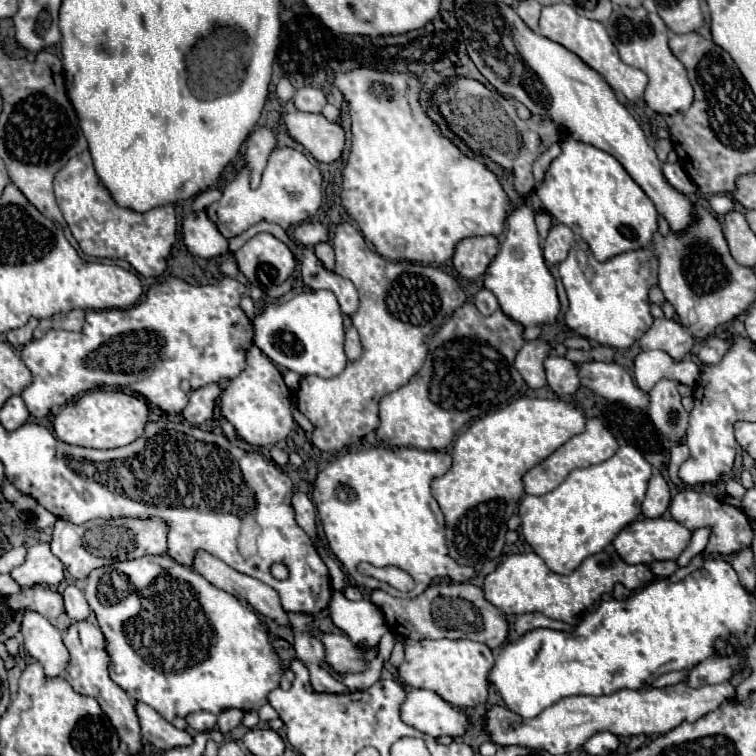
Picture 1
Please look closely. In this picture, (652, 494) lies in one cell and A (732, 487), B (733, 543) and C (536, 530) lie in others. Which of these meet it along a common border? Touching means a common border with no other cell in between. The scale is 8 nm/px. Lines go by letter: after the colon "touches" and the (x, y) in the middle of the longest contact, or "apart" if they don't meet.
A: apart
B: touches (669, 503)
C: touches (645, 494)

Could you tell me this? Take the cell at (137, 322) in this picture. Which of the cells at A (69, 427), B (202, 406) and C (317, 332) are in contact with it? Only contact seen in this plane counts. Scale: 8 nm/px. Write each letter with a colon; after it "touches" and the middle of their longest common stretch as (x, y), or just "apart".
A: touches (105, 387)
B: touches (206, 385)
C: touches (253, 332)

